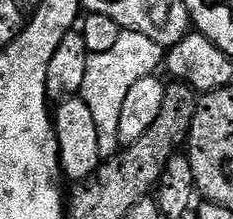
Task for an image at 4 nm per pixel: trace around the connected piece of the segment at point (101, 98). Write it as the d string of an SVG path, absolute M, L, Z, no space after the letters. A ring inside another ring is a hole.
M123 31L120 39L109 51L90 54L88 71L84 71L84 83L80 94L84 103L88 103L88 111L92 111L92 120L96 123L99 158L109 159L119 152L120 111L124 108L124 98L132 86L140 83L140 79L155 76L164 61L164 50L161 45L152 43L148 35Z

